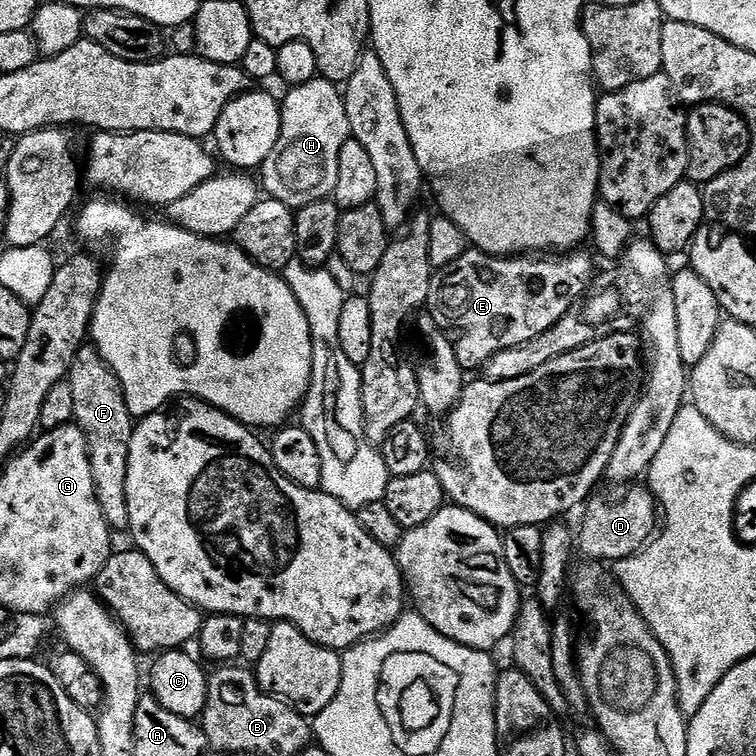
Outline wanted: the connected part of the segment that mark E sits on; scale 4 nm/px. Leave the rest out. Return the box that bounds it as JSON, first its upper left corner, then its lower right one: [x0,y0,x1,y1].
[426,250,594,370]

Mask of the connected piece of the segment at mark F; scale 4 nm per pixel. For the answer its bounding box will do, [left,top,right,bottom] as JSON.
[66,346,134,529]

